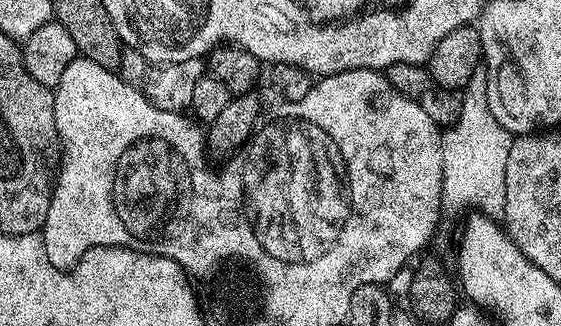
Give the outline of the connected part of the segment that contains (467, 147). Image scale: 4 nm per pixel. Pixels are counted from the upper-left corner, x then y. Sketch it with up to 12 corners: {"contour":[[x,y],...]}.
{"contour":[[471,75],[441,134],[446,202],[504,206],[511,134]]}

